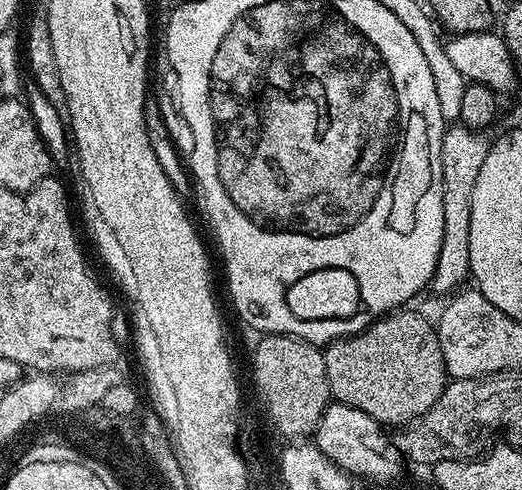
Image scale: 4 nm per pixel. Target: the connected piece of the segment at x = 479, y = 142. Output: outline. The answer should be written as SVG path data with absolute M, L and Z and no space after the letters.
M453 124L446 129L441 149L441 163L443 164L443 244L439 248L439 260L435 264L435 272L431 283L431 290L437 294L452 295L466 285L470 277L470 225L472 192L475 189L479 172L487 158L490 139L480 130L470 130L467 126Z

